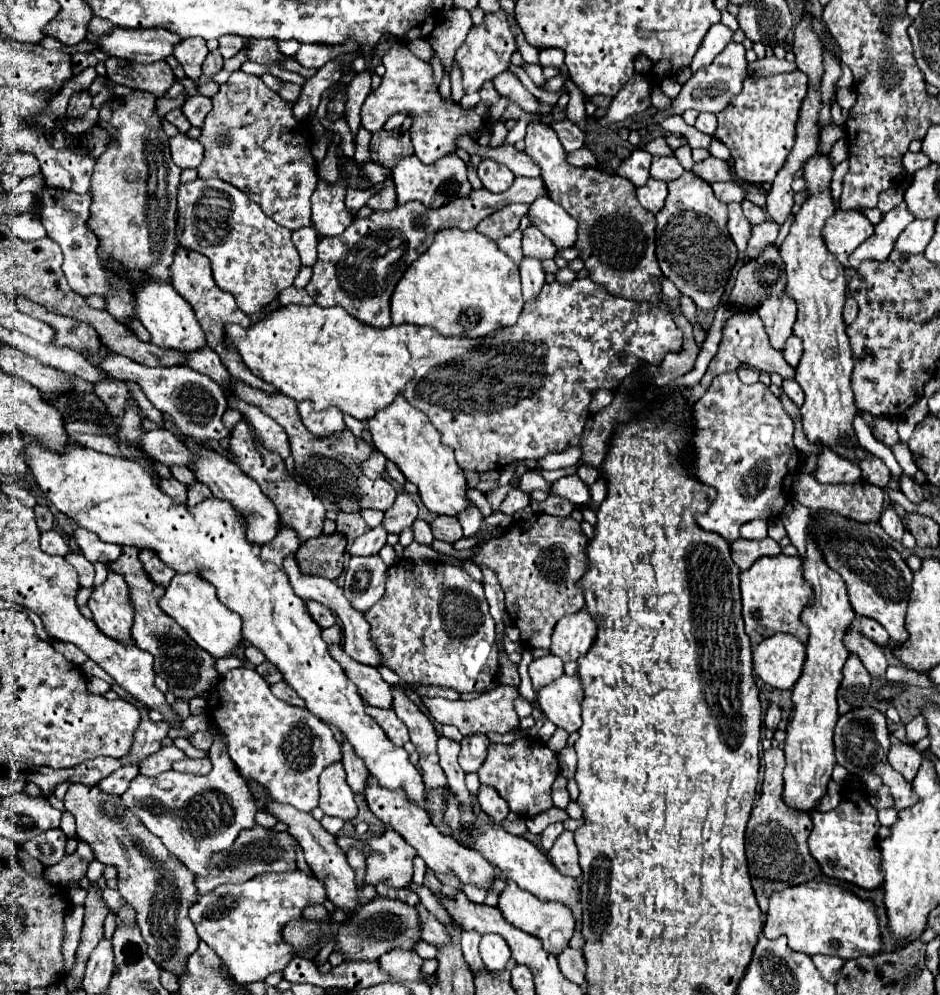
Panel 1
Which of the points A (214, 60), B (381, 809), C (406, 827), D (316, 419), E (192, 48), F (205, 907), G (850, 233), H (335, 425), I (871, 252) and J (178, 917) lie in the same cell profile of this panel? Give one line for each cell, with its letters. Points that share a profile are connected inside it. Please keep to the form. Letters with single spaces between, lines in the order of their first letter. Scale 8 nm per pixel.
A
B C
D H
E
F
G
I
J

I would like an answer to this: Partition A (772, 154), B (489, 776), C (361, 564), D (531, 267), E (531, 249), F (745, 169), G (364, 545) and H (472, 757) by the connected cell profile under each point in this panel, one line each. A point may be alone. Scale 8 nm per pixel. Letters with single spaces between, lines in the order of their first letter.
A F
B
C
D
E
G
H

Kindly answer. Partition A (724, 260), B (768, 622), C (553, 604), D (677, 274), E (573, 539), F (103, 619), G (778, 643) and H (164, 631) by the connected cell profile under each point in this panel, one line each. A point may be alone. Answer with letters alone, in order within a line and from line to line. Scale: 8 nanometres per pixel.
A D
B
C E
F
G
H

